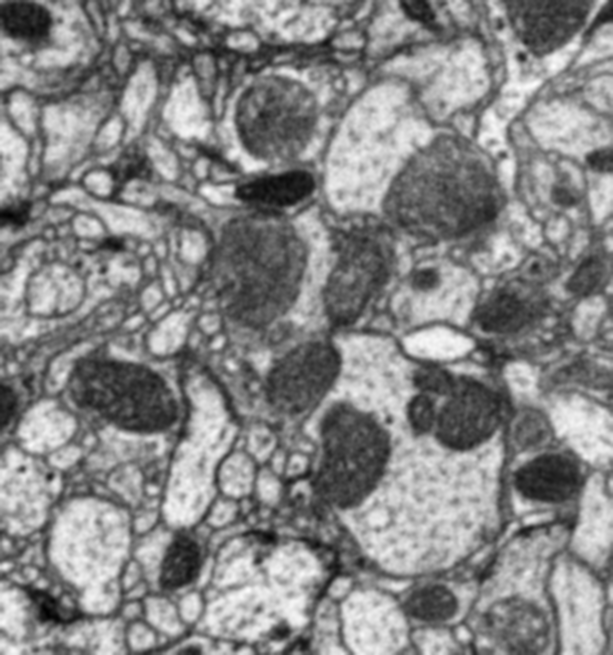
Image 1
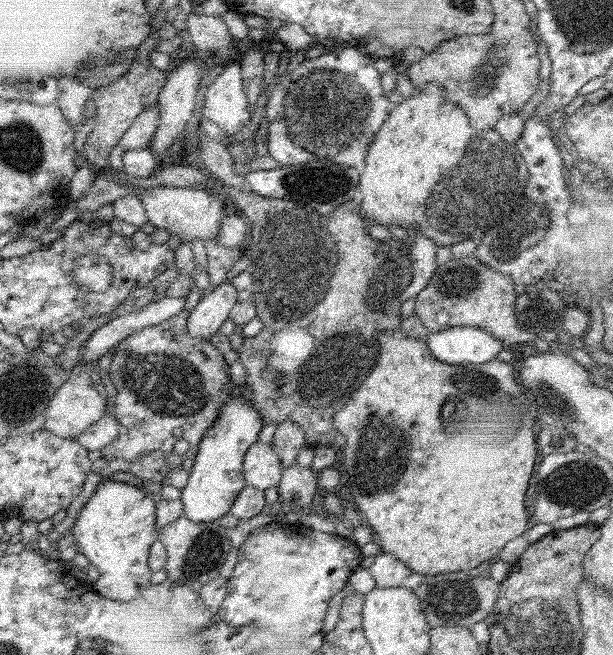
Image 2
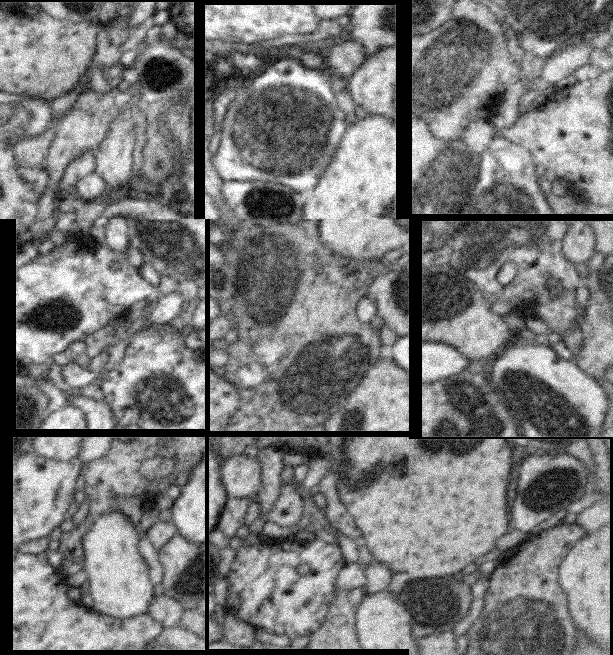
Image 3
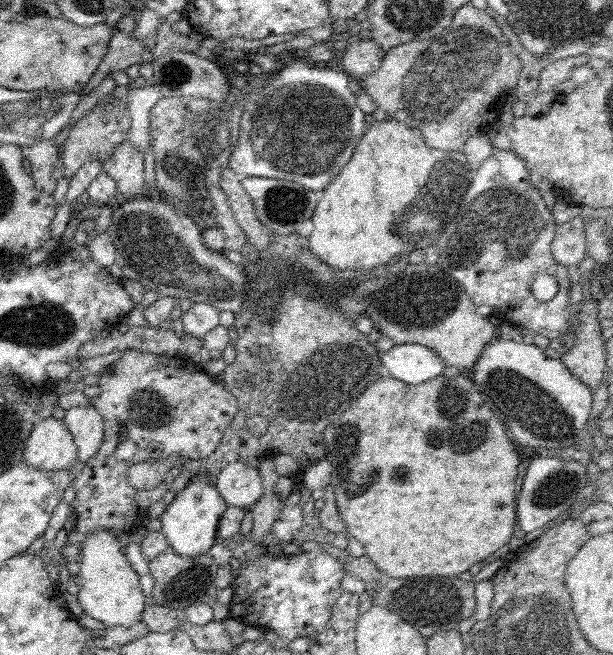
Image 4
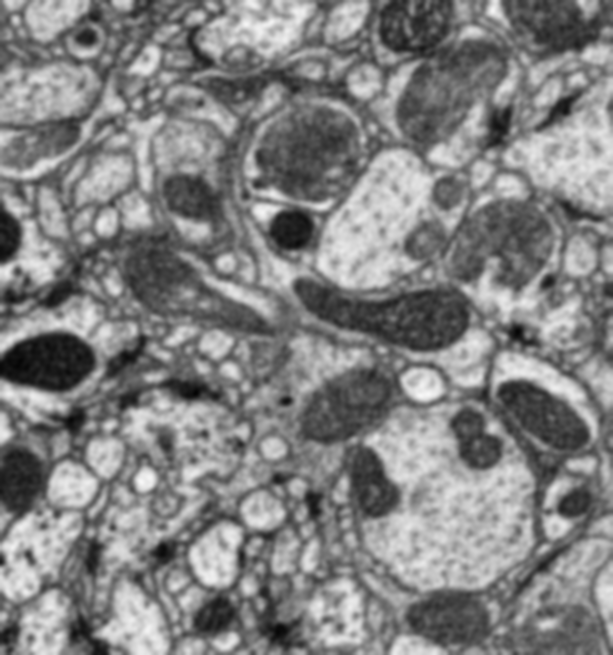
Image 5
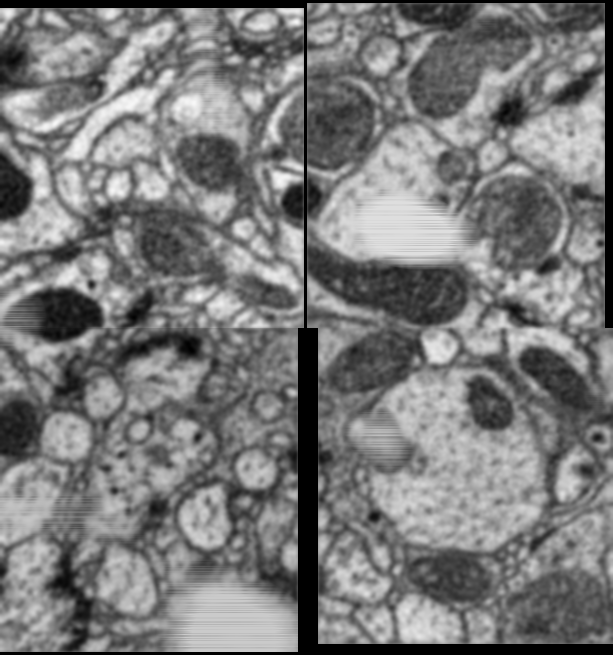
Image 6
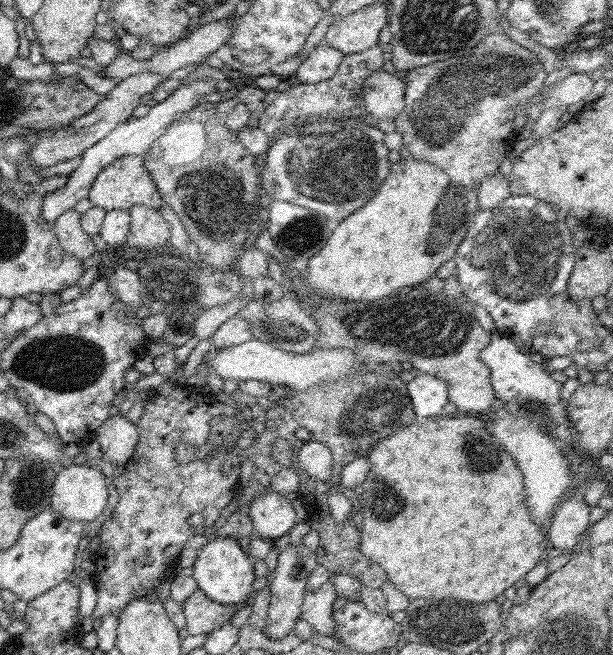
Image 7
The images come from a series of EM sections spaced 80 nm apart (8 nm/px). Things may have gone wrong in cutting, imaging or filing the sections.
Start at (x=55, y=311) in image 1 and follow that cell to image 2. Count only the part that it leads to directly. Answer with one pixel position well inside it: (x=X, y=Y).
(x=91, y=272)

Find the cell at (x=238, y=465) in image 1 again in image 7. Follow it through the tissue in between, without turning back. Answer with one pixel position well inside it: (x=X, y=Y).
(x=273, y=515)

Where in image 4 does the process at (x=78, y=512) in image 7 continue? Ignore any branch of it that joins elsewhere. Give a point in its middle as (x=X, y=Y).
(x=50, y=446)

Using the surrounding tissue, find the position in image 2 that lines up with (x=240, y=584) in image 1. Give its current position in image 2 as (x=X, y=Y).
(x=260, y=572)

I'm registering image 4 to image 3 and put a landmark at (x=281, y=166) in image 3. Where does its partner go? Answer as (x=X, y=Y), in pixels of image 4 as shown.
(x=295, y=162)

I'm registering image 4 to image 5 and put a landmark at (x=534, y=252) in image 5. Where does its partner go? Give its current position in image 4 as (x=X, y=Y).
(x=527, y=241)

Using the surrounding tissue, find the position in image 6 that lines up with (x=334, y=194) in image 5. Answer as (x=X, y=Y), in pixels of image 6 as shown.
(x=342, y=161)

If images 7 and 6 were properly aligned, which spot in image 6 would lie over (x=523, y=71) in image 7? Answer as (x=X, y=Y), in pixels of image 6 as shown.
(x=525, y=43)

